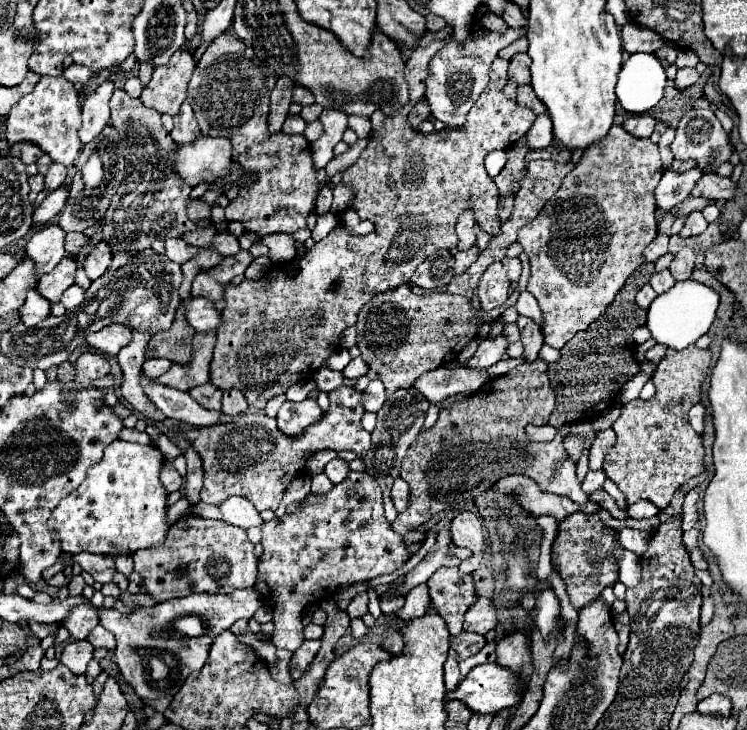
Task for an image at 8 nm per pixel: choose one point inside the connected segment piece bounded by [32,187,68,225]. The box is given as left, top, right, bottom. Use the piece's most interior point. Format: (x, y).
(52, 205)

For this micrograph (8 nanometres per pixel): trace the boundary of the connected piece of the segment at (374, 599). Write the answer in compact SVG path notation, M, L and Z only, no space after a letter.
M369 588L368 597L369 597L368 611L375 619L377 619L383 614L380 609L380 596L377 595L373 588Z

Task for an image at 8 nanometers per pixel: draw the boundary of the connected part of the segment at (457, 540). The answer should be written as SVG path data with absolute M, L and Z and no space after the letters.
M460 513L454 521L451 522L450 532L452 541L456 546L467 548L472 555L468 561L460 563L460 573L472 573L478 569L478 563L484 555L484 539L481 534L485 535L482 529L480 518L474 513Z

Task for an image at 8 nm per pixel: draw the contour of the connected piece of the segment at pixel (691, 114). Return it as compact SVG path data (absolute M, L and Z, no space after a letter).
M710 109L688 111L676 127L676 137L670 145L674 159L694 159L698 169L718 169L730 159L728 135Z

